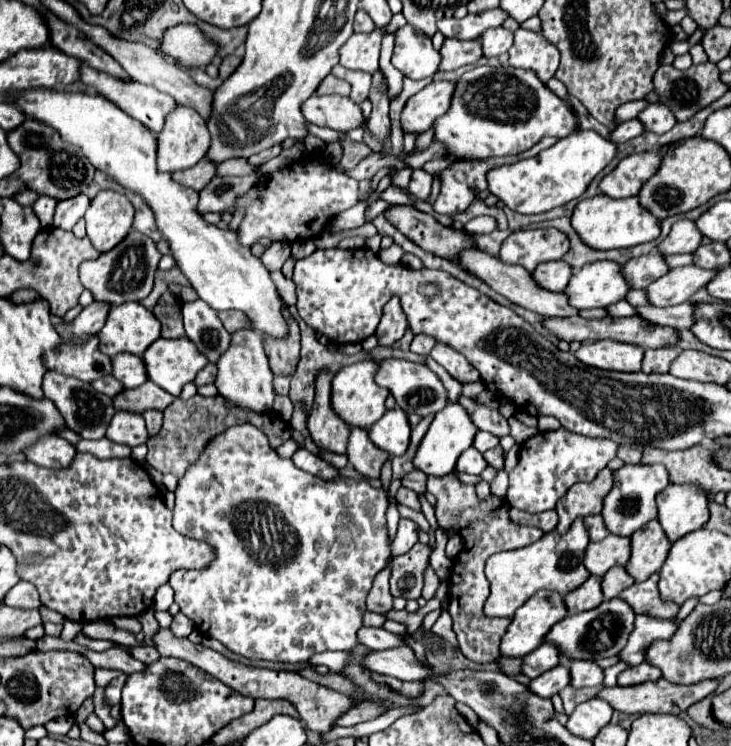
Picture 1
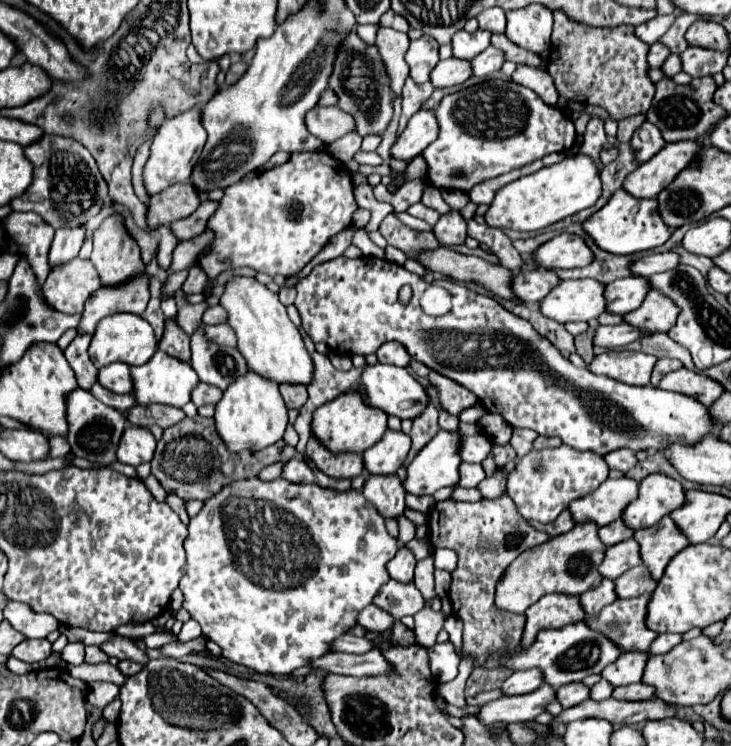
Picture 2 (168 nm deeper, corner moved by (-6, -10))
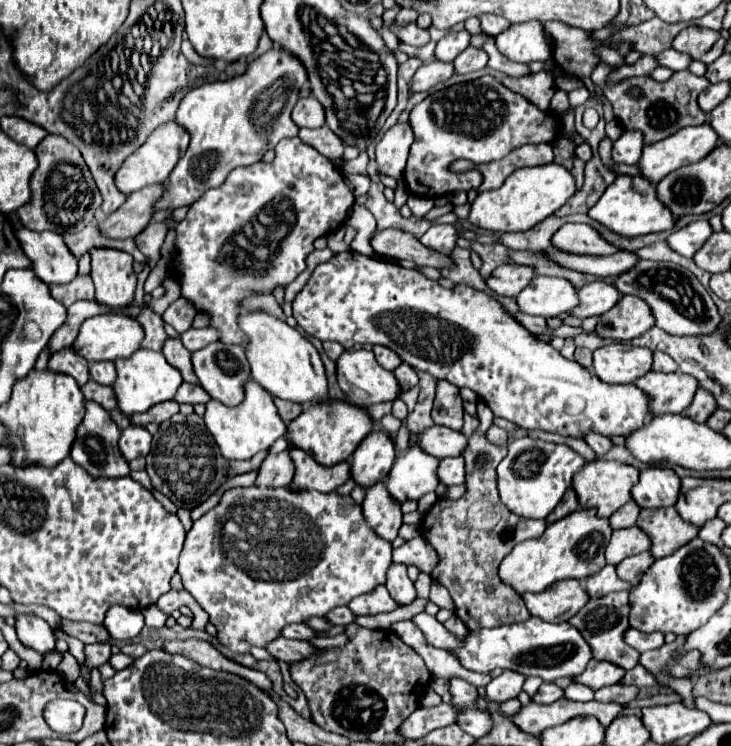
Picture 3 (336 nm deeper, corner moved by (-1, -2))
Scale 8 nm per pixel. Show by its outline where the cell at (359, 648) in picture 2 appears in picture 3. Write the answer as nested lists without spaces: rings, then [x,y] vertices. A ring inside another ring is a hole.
[[[295,623],[295,625],[289,625],[285,629],[281,629],[281,637],[287,637],[287,639],[301,639],[301,641],[307,641],[315,635],[315,631],[307,625],[301,625],[301,623]]]

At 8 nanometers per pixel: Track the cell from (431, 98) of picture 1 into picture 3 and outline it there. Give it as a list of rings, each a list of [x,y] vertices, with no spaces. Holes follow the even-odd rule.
[[[409,123],[393,125],[383,135],[383,139],[377,143],[377,151],[375,151],[377,159],[375,161],[377,161],[379,175],[401,179],[411,143],[413,143],[413,131],[411,131]]]

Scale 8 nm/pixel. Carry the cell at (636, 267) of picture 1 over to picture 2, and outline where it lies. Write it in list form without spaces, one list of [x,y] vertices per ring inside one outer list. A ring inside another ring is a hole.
[[[630,275],[624,279],[616,279],[614,283],[606,285],[606,301],[608,301],[606,311],[626,315],[642,305],[648,291],[650,283],[646,277]]]

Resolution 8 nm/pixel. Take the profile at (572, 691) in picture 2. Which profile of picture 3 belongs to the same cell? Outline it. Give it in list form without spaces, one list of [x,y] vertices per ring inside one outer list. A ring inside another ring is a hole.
[[[543,683],[539,687],[539,691],[531,697],[531,701],[541,703],[541,705],[549,705],[549,703],[561,699],[561,697],[563,697],[563,689],[559,689],[555,683]]]

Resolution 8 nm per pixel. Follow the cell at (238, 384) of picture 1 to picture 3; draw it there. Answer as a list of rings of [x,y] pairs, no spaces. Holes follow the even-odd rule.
[[[253,379],[245,385],[245,399],[241,407],[225,407],[213,399],[205,407],[205,425],[225,459],[251,459],[255,453],[269,449],[285,433],[285,423],[277,415],[273,397],[259,383],[253,383]]]

